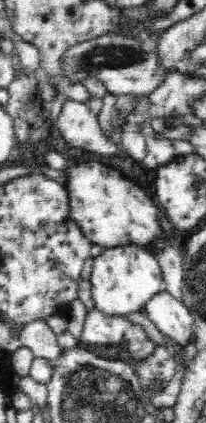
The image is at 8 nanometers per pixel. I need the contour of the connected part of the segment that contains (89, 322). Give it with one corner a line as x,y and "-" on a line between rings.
96,307
86,314
78,340
81,346
87,347
94,344
121,344
127,356
136,360
151,357
157,347
140,324
124,317
108,315

